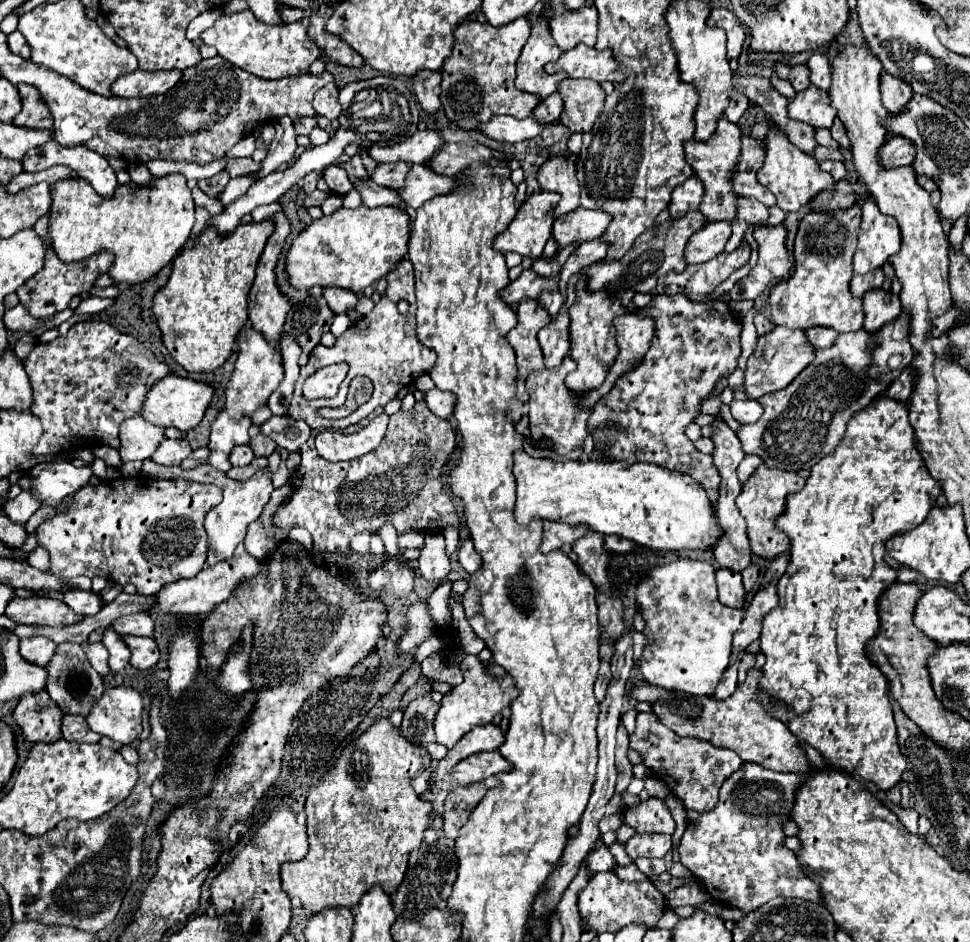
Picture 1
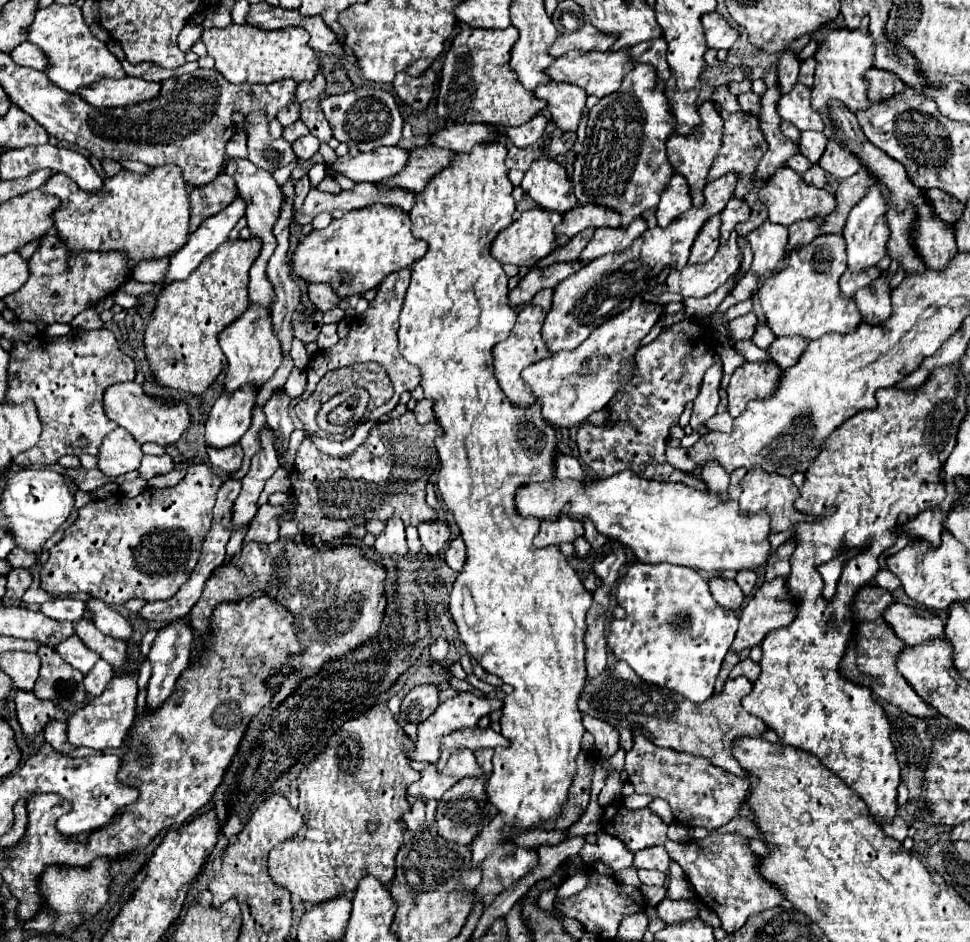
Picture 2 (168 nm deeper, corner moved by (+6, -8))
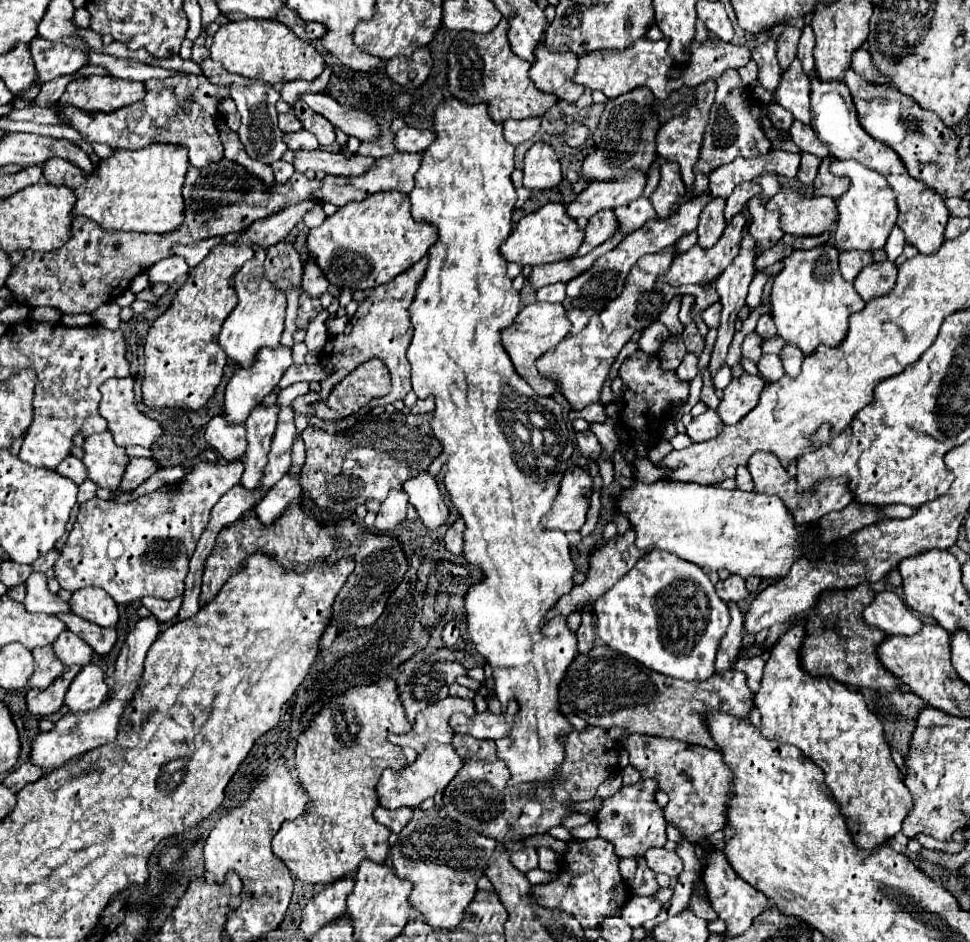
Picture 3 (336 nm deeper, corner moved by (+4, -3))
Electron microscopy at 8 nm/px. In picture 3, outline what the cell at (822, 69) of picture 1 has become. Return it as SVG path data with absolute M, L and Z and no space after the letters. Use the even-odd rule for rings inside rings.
M806 25L802 29L802 37L800 37L800 43L798 43L798 59L804 67L806 73L810 73L814 69L814 31L810 25Z

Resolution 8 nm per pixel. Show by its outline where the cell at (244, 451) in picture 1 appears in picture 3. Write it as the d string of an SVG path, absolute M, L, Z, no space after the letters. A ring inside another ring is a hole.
M216 415L206 425L206 441L226 461L236 461L246 451L246 429L244 423L226 423L224 415Z

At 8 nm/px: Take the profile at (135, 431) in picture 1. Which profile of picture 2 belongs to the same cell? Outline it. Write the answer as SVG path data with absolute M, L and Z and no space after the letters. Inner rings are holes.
M116 428L110 432L98 454L98 468L108 476L108 478L118 478L126 472L138 470L138 464L142 460L142 444L134 440L124 428Z

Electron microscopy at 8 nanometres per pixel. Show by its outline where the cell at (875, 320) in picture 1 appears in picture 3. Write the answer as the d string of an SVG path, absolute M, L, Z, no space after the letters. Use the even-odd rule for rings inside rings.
M888 259L878 263L874 261L868 267L864 267L864 271L860 271L860 275L854 279L854 289L864 301L882 297L892 291L896 283L896 275L898 275L898 269L892 261Z

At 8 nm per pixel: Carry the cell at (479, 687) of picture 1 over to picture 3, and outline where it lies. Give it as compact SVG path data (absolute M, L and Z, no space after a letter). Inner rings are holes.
M446 697L438 701L436 705L426 707L416 715L416 721L412 725L412 731L406 735L390 735L388 741L400 747L412 747L416 753L424 749L426 741L438 741L438 743L450 743L452 735L448 719L452 713L464 713L464 715L474 715L474 703L460 699L460 697Z

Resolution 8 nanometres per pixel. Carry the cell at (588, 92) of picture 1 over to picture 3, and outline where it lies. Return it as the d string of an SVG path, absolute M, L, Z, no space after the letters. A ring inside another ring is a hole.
M540 41L540 47L536 47L536 63L530 67L530 79L540 91L554 93L558 99L574 103L584 91L584 87L574 81L574 73L574 53L554 53Z

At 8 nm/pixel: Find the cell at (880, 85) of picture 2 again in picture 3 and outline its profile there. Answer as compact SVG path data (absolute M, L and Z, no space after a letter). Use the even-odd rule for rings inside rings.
M860 47L860 51L854 51L854 55L852 55L852 69L858 75L862 75L868 83L872 83L872 85L884 85L888 81L888 77L878 73L878 69L874 67L874 63L870 59L870 53L864 47Z

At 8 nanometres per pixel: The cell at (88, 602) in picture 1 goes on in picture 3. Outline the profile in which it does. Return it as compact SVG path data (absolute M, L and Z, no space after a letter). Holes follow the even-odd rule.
M32 573L26 581L26 597L24 597L24 607L30 613L46 613L52 611L48 615L60 615L54 611L70 611L70 605L66 601L62 601L56 593L52 593L48 589L46 583L46 575L44 573Z

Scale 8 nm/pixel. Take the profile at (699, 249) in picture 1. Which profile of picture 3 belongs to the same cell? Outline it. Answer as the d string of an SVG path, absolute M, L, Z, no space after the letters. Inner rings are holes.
M716 197L716 199L710 199L710 203L704 207L704 211L700 213L700 225L698 225L698 245L702 247L712 247L724 227L726 227L726 219L724 219L724 203L726 199L724 197Z

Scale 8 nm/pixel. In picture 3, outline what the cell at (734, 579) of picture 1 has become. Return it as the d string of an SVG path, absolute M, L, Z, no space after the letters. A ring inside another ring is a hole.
M730 575L726 581L718 581L716 583L716 593L726 603L730 603L730 601L738 603L738 601L748 597L748 589L746 589L744 579L740 575Z

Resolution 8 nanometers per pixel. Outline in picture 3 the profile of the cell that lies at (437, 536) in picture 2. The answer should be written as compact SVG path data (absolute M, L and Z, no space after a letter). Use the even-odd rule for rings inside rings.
M422 471L416 477L408 479L402 489L408 493L410 503L416 507L418 517L426 529L436 531L440 525L446 523L448 505L438 489L436 479L428 471Z

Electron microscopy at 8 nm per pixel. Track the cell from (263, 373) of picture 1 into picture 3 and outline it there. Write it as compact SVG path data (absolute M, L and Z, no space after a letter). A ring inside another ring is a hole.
M254 247L252 261L244 263L244 267L234 275L234 289L238 293L238 305L232 309L228 319L220 331L220 347L226 355L236 361L240 367L250 367L260 347L278 347L280 335L284 331L284 313L286 313L286 293L276 289L264 277L264 259L266 251L262 247Z

